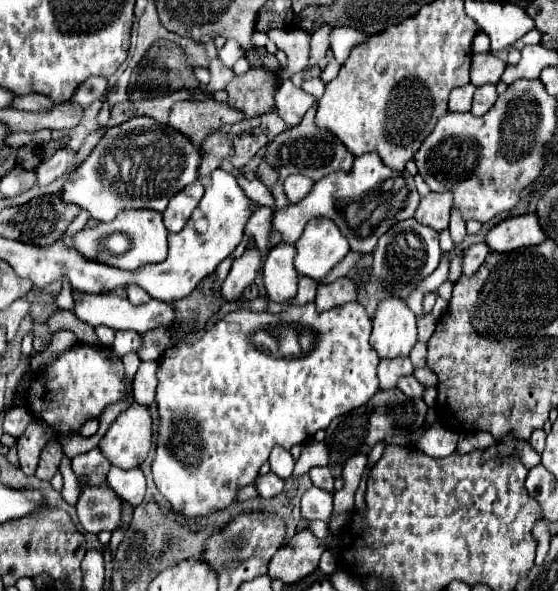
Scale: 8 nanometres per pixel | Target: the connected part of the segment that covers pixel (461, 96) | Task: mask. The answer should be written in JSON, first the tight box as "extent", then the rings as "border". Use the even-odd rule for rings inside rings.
{"extent":[449,84,475,112],"border":[[[473,84],[453,88],[453,92],[449,96],[449,110],[451,112],[469,112],[471,102],[473,102],[473,92],[475,92]]]}

